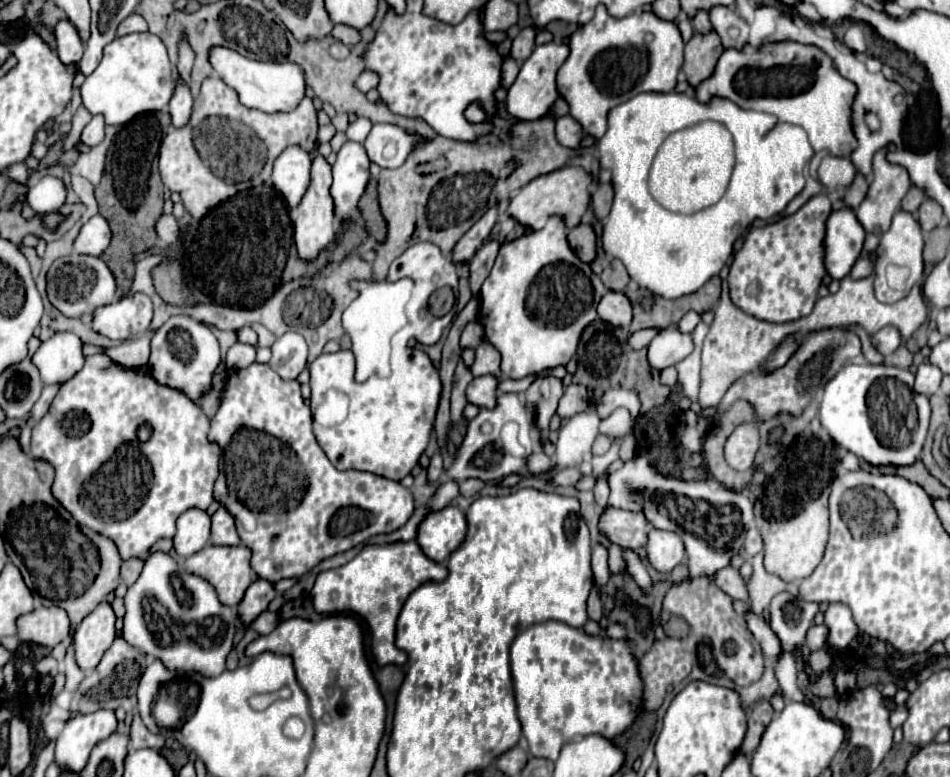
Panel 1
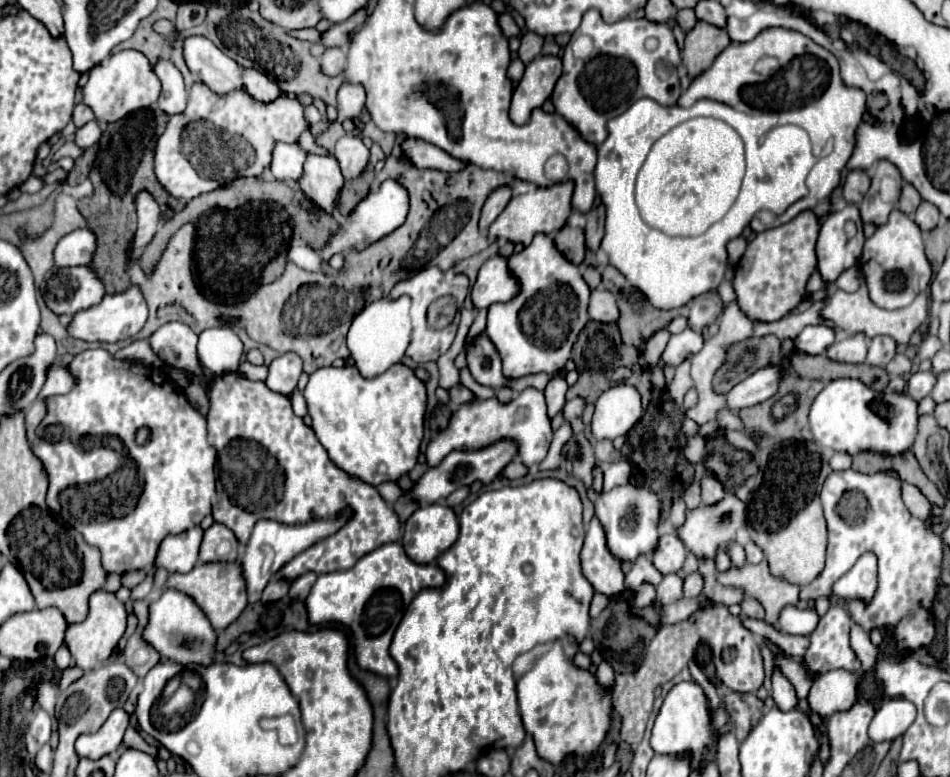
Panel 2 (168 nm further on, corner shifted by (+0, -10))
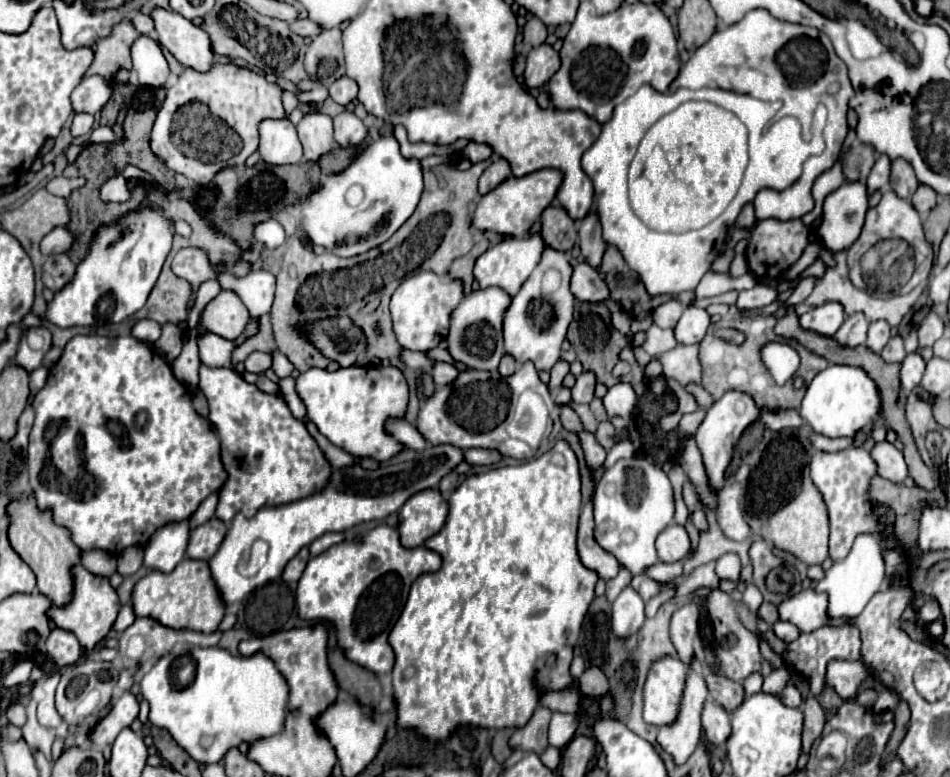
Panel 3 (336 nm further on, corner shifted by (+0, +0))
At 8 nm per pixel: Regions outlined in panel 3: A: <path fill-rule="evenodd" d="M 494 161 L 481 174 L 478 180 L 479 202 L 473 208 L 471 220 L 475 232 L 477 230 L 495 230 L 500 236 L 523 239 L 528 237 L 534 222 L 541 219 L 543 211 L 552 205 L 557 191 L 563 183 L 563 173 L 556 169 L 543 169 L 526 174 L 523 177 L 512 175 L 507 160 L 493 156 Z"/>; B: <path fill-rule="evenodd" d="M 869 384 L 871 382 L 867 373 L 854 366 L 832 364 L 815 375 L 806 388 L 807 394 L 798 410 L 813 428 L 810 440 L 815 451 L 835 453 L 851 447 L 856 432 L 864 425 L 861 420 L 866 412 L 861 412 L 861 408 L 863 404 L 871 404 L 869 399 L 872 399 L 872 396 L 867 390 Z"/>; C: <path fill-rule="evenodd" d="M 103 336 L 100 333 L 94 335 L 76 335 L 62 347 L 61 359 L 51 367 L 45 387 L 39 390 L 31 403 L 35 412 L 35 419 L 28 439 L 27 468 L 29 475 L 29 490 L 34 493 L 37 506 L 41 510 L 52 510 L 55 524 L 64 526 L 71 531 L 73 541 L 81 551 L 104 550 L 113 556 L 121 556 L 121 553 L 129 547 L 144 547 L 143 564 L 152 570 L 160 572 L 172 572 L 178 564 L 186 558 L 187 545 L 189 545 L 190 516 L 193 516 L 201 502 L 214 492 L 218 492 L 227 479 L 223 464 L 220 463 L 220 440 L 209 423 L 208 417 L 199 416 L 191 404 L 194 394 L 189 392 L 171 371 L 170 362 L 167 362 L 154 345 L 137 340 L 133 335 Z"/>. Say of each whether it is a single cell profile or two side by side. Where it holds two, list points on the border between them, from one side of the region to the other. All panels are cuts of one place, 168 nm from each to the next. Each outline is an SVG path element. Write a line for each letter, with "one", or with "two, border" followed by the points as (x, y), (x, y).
A: two, border (511, 176), (496, 187), (481, 197)
B: two, border (813, 433), (821, 433), (831, 438), (841, 436), (853, 437)
C: two, border (188, 521), (183, 519), (164, 524), (146, 541), (144, 547)

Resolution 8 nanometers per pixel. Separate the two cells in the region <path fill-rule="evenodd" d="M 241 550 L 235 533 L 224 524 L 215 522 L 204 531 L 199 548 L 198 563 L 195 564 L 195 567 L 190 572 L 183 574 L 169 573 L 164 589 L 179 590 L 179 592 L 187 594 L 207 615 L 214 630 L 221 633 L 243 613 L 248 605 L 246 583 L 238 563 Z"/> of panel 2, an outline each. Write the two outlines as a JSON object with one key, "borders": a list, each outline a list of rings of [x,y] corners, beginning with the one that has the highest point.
{"borders":[[[[215,522],[204,531],[201,547],[199,548],[198,562],[234,562],[238,561],[241,547],[235,533]]],[[[238,561],[198,562],[190,572],[169,573],[164,589],[174,589],[187,594],[203,610],[214,630],[221,633],[243,613],[248,605],[248,592]]]]}

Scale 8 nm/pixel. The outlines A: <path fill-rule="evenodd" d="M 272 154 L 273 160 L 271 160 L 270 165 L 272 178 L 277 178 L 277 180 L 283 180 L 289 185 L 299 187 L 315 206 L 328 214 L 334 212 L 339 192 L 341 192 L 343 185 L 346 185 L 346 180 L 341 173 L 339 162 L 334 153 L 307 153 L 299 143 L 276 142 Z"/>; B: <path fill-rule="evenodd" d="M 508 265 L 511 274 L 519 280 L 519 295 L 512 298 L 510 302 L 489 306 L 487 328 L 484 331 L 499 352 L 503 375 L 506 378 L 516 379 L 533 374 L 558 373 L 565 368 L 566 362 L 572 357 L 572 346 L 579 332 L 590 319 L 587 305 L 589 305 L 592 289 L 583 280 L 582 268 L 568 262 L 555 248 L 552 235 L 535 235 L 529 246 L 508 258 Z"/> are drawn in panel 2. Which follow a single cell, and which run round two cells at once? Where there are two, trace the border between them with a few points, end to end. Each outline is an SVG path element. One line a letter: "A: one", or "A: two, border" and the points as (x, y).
A: two, border (307, 153), (302, 173), (294, 184)
B: one

